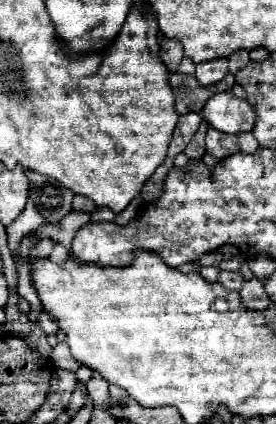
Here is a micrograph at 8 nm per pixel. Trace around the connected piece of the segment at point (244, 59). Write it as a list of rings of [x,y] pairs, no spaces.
[[[235,50],[229,56],[229,70],[235,74],[239,68],[247,66],[247,62],[251,60],[251,50]]]

